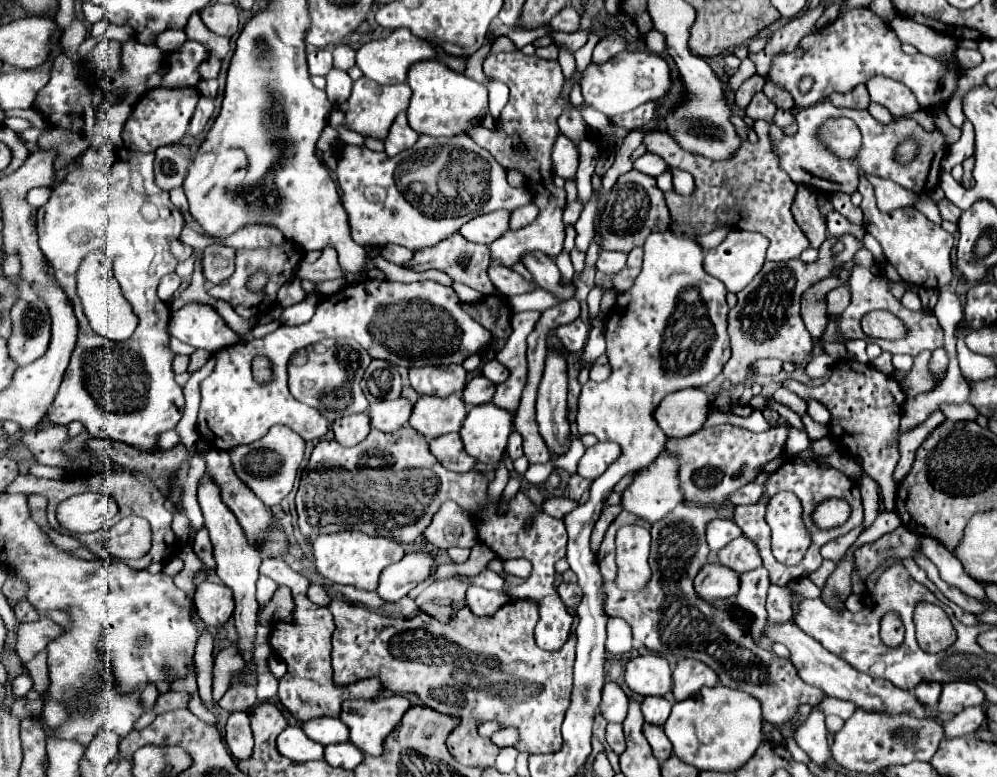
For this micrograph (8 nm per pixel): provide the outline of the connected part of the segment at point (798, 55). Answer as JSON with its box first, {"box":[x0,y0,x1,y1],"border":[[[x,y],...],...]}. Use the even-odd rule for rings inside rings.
{"box":[765,7,957,111],"border":[[[861,7],[861,9],[847,11],[845,15],[839,15],[827,27],[821,27],[815,33],[809,33],[807,37],[799,41],[795,51],[773,55],[771,69],[765,81],[775,83],[777,87],[789,91],[791,97],[795,99],[795,105],[803,109],[803,107],[811,107],[819,101],[829,99],[831,93],[847,93],[847,91],[853,91],[857,85],[867,83],[875,75],[885,75],[885,77],[905,83],[917,95],[917,101],[921,103],[921,107],[929,111],[937,107],[939,103],[949,101],[957,87],[957,79],[953,79],[949,85],[943,83],[943,87],[939,87],[939,73],[949,73],[945,71],[945,65],[941,63],[941,59],[933,59],[923,53],[917,53],[917,55],[903,53],[901,41],[897,39],[895,31],[885,21],[881,21],[875,13]],[[803,75],[813,75],[815,79],[813,89],[807,95],[801,95],[797,91],[797,79],[801,79]]]}

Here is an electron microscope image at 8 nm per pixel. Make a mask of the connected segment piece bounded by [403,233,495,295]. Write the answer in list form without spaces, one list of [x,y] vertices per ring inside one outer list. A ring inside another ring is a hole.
[[[453,233],[449,235],[447,239],[443,239],[441,243],[437,245],[431,245],[431,247],[425,247],[425,249],[419,249],[413,253],[413,257],[403,265],[407,269],[413,269],[413,271],[427,271],[427,269],[437,269],[437,271],[443,271],[447,273],[453,281],[459,281],[459,283],[465,283],[469,287],[473,287],[475,291],[479,291],[481,295],[491,295],[495,291],[491,279],[487,277],[487,267],[491,263],[491,257],[489,257],[489,245],[481,245],[481,243],[471,243],[467,241],[461,233]]]

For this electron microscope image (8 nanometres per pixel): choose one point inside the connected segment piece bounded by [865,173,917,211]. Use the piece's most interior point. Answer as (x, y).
(889, 196)

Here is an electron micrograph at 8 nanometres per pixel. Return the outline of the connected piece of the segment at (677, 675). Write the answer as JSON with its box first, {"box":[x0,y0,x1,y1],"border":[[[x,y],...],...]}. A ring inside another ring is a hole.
{"box":[673,659,717,701],"border":[[[683,659],[673,671],[673,695],[677,701],[683,701],[695,695],[701,687],[717,685],[717,673],[701,661]]]}

